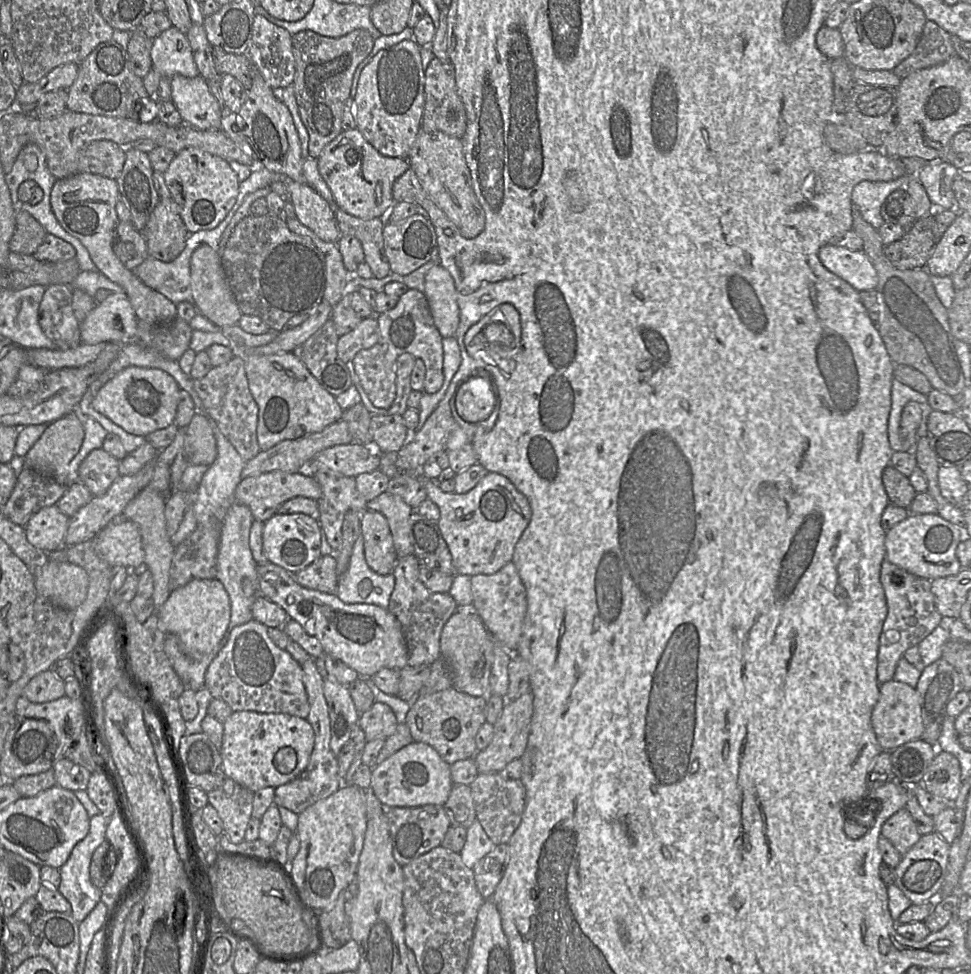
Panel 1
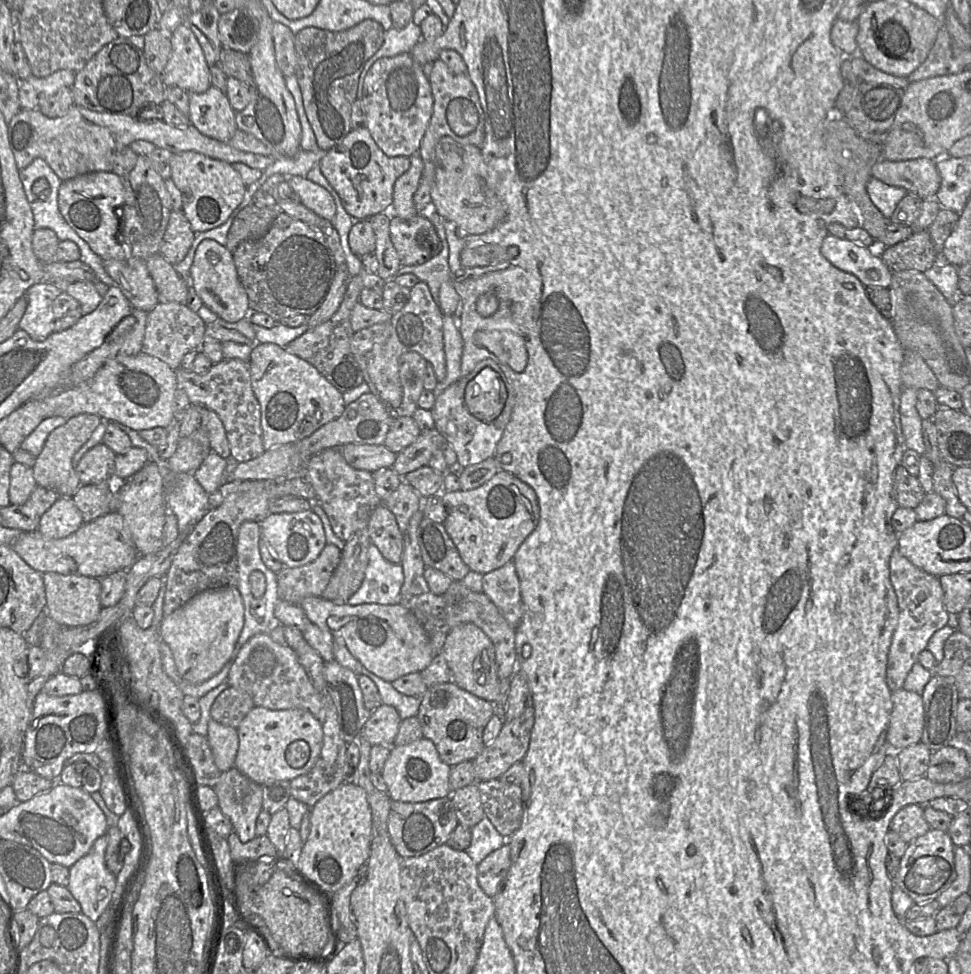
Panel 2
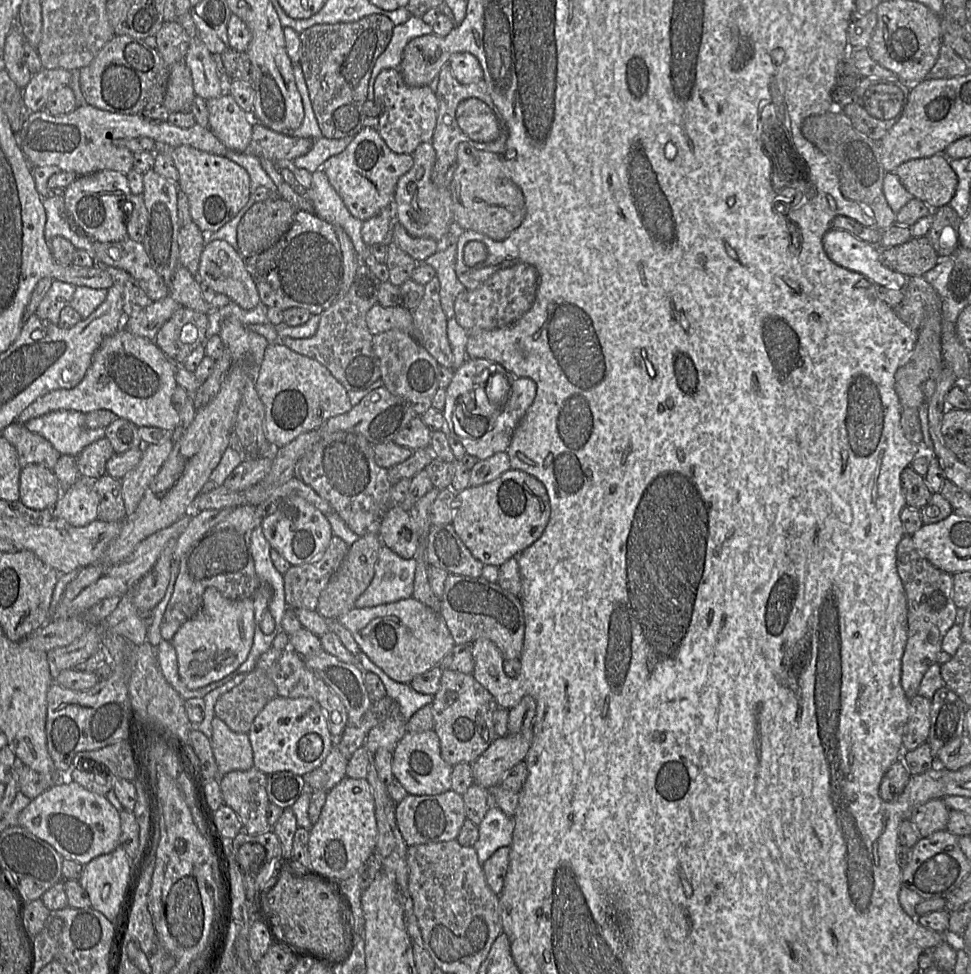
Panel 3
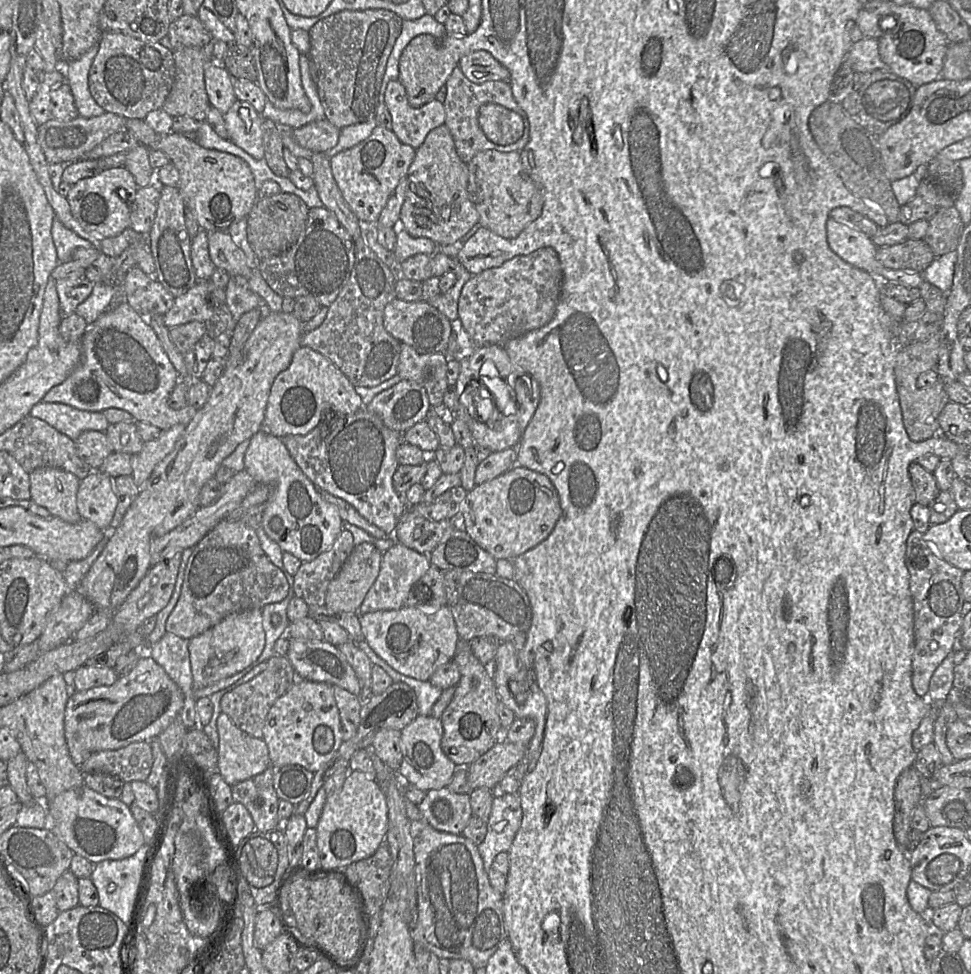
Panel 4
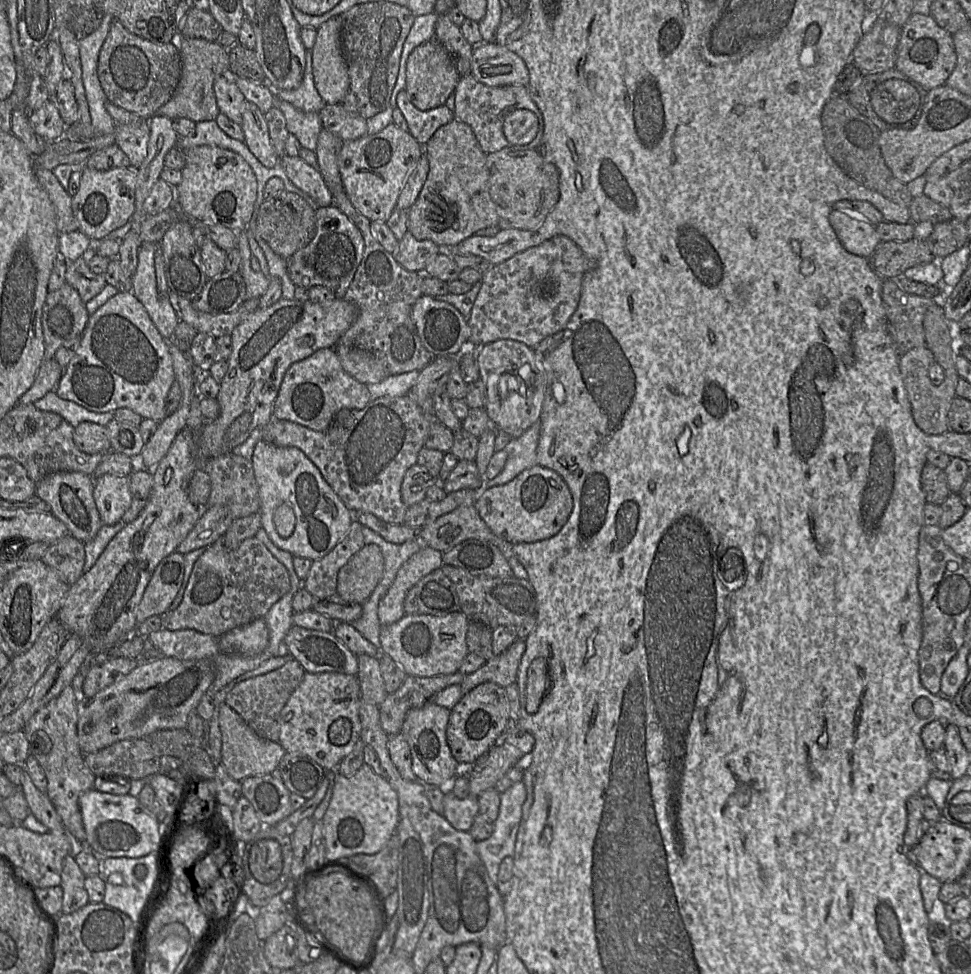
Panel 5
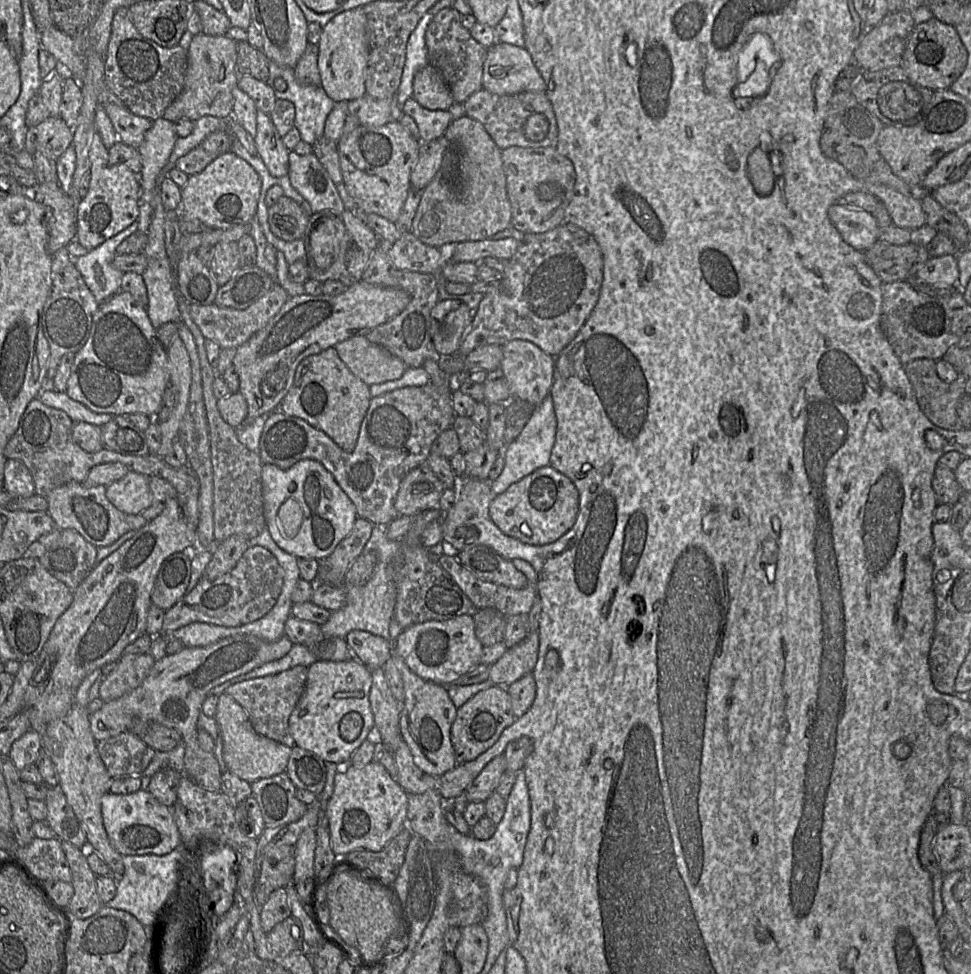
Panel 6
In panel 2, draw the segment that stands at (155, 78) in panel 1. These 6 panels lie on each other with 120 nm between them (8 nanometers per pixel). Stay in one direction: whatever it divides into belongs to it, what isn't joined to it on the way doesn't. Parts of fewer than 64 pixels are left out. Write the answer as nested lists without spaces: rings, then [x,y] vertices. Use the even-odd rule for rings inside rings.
[[[177,26],[171,37],[172,51],[161,73],[166,87],[179,87],[188,93],[203,93],[211,85],[210,68],[203,50],[189,26]]]

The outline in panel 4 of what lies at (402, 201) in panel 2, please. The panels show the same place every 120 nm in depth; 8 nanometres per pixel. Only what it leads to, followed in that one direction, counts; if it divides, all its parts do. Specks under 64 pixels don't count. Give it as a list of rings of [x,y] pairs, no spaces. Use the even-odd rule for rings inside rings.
[[[443,124],[433,129],[416,155],[407,175],[407,190],[401,207],[399,227],[414,238],[429,238],[438,245],[453,245],[479,222],[479,213],[468,191],[468,166],[459,157],[453,137]]]

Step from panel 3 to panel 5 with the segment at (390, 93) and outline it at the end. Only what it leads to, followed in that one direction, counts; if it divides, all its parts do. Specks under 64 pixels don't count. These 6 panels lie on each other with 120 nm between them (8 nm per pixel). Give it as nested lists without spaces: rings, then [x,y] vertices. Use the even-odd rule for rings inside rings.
[[[406,90],[398,93],[396,101],[407,121],[408,132],[423,146],[441,126],[454,119],[453,112],[445,105],[427,111],[417,109],[410,101]]]

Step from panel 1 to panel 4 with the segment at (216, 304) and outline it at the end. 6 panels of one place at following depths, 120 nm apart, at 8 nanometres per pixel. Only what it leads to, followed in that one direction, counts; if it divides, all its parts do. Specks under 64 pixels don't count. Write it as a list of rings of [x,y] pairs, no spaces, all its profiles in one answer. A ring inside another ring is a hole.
[[[209,232],[209,255],[218,269],[226,270],[230,276],[242,276],[249,280],[253,270],[244,251],[239,248],[227,232]]]

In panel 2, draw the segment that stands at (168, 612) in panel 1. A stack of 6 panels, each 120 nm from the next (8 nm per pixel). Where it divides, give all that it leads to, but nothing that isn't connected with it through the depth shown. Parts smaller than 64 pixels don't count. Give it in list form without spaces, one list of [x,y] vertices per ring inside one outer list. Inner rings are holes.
[[[236,587],[209,589],[195,595],[182,607],[164,616],[159,626],[162,641],[170,647],[178,673],[186,681],[200,684],[231,663],[244,626],[245,607]]]

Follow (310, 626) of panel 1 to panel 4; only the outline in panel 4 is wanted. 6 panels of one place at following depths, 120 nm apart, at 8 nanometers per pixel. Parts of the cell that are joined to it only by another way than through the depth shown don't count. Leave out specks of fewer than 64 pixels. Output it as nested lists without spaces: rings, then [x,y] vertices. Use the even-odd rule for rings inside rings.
[[[403,606],[397,610],[383,610],[359,614],[365,641],[374,652],[398,673],[429,681],[437,668],[452,661],[459,635],[453,615],[447,606],[435,611],[422,611]]]

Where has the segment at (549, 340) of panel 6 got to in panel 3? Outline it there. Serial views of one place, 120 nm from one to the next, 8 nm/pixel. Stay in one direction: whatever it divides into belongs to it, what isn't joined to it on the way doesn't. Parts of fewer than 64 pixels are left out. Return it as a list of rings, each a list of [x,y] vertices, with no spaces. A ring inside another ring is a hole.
[[[518,263],[499,269],[475,289],[465,289],[458,294],[454,302],[454,318],[467,332],[511,325],[533,305],[538,283],[538,272],[531,265]]]

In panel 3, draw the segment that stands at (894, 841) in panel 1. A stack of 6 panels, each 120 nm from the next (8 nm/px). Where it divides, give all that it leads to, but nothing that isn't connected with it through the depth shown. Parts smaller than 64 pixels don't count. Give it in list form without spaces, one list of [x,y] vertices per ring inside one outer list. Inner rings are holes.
[[[932,799],[915,807],[908,819],[915,825],[919,835],[926,837],[946,829],[950,811],[943,799]]]

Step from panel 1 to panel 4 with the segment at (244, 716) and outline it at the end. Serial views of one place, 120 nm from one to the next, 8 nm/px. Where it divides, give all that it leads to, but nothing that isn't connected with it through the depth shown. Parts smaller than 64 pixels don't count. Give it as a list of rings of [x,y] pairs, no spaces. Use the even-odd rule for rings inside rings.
[[[297,679],[270,708],[263,727],[271,766],[298,764],[315,773],[344,741],[339,710],[331,684]]]

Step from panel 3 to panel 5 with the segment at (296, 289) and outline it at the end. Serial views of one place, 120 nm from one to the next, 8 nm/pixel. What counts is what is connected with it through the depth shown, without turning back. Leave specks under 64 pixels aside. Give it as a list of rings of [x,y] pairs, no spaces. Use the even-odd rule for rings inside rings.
[[[316,207],[314,237],[287,259],[288,275],[297,287],[310,289],[314,286],[323,286],[332,290],[336,298],[343,298],[361,262],[363,252],[364,239],[360,230],[338,207]]]

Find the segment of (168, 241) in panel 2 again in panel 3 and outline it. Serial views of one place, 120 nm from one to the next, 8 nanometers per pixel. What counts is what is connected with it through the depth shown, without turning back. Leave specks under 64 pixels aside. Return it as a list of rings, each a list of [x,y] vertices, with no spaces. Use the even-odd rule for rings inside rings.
[[[192,221],[182,225],[178,235],[180,265],[197,278],[200,257],[205,247],[205,233]]]

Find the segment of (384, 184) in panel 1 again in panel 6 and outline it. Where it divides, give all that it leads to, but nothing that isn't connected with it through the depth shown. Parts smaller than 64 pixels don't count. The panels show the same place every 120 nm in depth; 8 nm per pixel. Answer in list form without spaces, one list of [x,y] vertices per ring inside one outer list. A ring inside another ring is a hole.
[[[399,120],[379,127],[358,125],[338,142],[340,166],[346,190],[366,214],[375,213],[396,222],[410,190],[410,177],[419,158],[421,143],[414,139]]]

